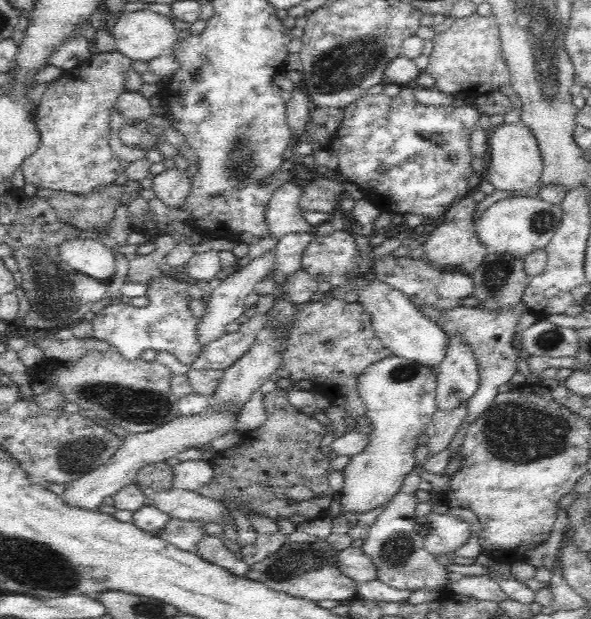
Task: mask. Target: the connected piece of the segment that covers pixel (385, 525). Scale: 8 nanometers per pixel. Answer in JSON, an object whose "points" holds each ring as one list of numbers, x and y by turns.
{"points":[[416,467,405,476,400,490,386,503,383,512,372,524,362,549,374,561,377,578,382,583,400,590,408,589,410,592,428,588,440,596,439,592,448,589,448,584,456,575,446,571,445,566,436,561,436,557,423,547,423,538,417,534,415,510,419,502,415,492,419,490,421,470,425,470,425,467]]}

